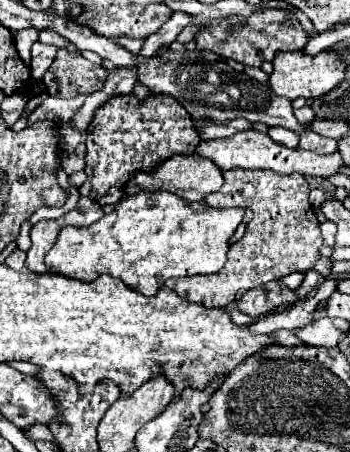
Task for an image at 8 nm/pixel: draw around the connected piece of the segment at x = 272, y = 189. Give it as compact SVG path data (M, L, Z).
M264 169L224 171L224 185L216 193L210 193L204 201L206 205L252 209L254 217L246 225L244 237L230 245L228 261L218 273L168 279L164 285L192 303L202 303L204 307L224 307L232 303L238 293L260 287L294 271L310 271L320 259L322 235L314 209L308 203L308 193L310 187L304 175L278 175Z

